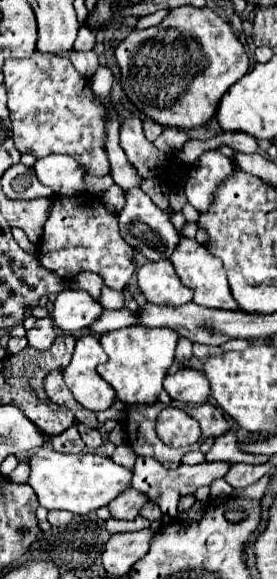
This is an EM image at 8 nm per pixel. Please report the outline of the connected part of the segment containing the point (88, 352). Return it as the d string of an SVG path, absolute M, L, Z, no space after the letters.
M85 334L77 338L73 358L63 370L65 384L73 392L75 400L93 412L107 410L115 402L115 390L95 370L97 364L105 360L107 354L103 352L99 338Z

